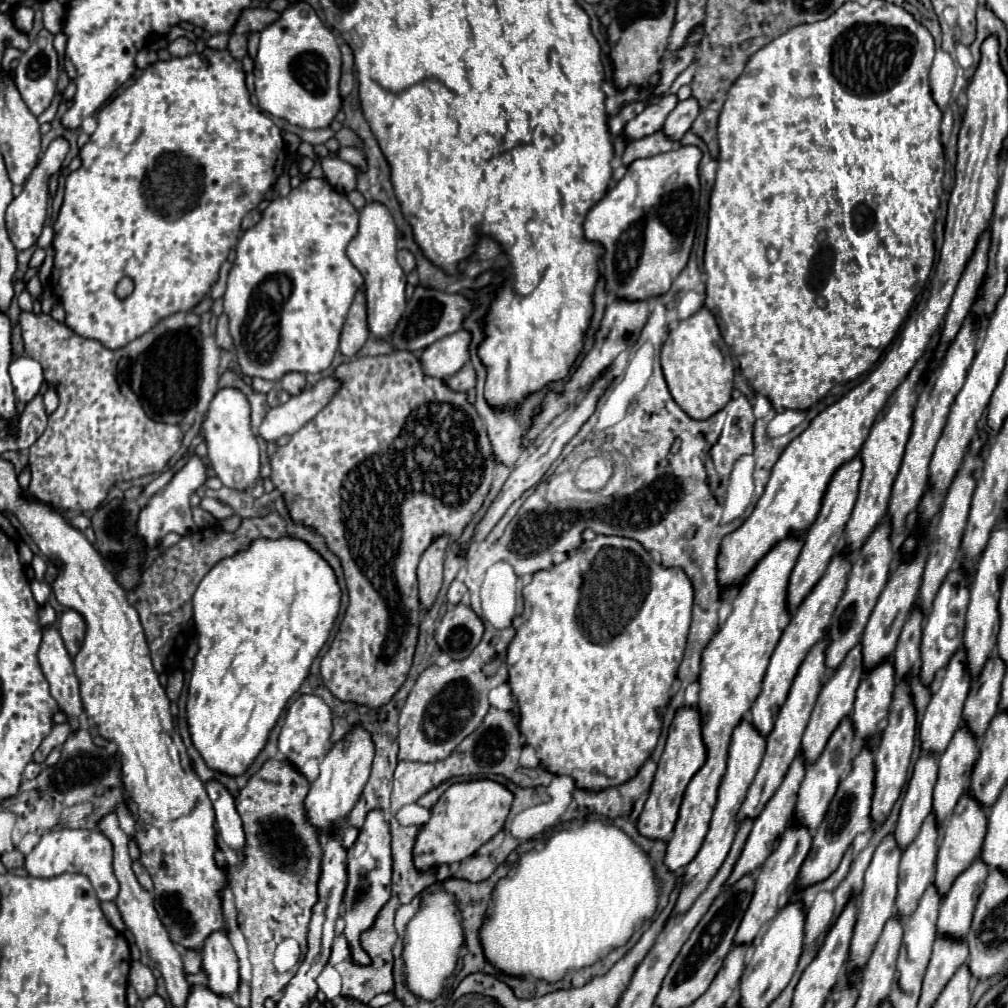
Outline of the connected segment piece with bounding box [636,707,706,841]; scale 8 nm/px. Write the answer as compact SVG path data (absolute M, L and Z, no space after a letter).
M678 709L670 731L668 731L668 741L666 749L658 761L658 771L654 775L654 783L650 789L650 795L644 803L644 809L638 817L638 833L648 837L648 839L658 839L658 841L668 841L670 833L674 829L674 823L678 819L678 807L684 795L686 785L694 777L694 773L704 765L706 761L706 747L702 743L702 733L700 733L700 713L696 709Z

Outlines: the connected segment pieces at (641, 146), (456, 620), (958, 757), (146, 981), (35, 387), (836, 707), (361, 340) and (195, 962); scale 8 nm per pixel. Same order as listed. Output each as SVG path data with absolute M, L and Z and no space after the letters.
M656 131L648 137L642 137L642 139L632 139L624 151L624 165L630 165L634 159L640 159L640 157L652 157L652 155L658 155L658 153L666 153L666 151L672 151L674 149L674 141L668 139L664 135L664 131Z
M452 605L436 629L438 647L454 661L466 659L480 643L484 625L468 605Z
M960 727L954 733L948 749L938 755L938 781L932 803L932 813L938 825L942 825L944 819L954 811L958 799L966 791L976 759L978 741L966 727Z
M140 961L132 963L130 975L128 975L128 983L136 989L140 999L146 999L146 997L156 993L156 979L154 979L152 971L146 965L142 965Z
M26 355L10 363L10 377L12 377L14 395L22 403L28 403L40 391L42 381L44 381L40 363Z
M856 645L844 659L844 663L840 665L840 669L836 673L830 675L830 679L822 685L820 689L820 695L816 699L816 705L814 705L814 711L810 715L810 721L808 721L808 727L804 731L804 737L802 737L802 755L804 755L804 765L810 767L818 757L820 753L824 751L830 735L834 733L834 729L838 727L838 723L842 719L846 719L850 713L852 713L852 707L854 707L854 695L856 695L856 689L858 689L858 683L864 675L864 669L862 669L862 647Z
M358 291L348 311L348 319L342 327L342 335L340 335L342 355L346 357L356 355L366 343L368 335L370 333L368 333L368 321L366 321L366 297L364 297L364 291Z
M188 949L186 955L184 955L184 969L186 969L186 973L196 975L196 973L200 971L200 967L202 967L202 957L200 957L200 953L194 951L194 949Z

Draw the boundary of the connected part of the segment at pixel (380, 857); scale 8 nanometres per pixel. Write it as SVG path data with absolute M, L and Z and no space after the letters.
M372 809L366 815L366 821L360 829L356 843L348 849L348 887L344 893L344 907L346 907L346 927L344 935L352 949L352 959L360 965L368 965L370 957L360 947L360 933L370 929L378 911L390 899L390 881L392 877L392 849L390 849L390 827L382 809Z

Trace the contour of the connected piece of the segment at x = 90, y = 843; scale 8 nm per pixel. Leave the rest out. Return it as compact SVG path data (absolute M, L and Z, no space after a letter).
M90 829L48 831L30 855L26 855L26 871L32 877L52 879L62 873L82 873L90 879L100 901L114 901L118 895L118 879L112 871L112 843L106 835Z

